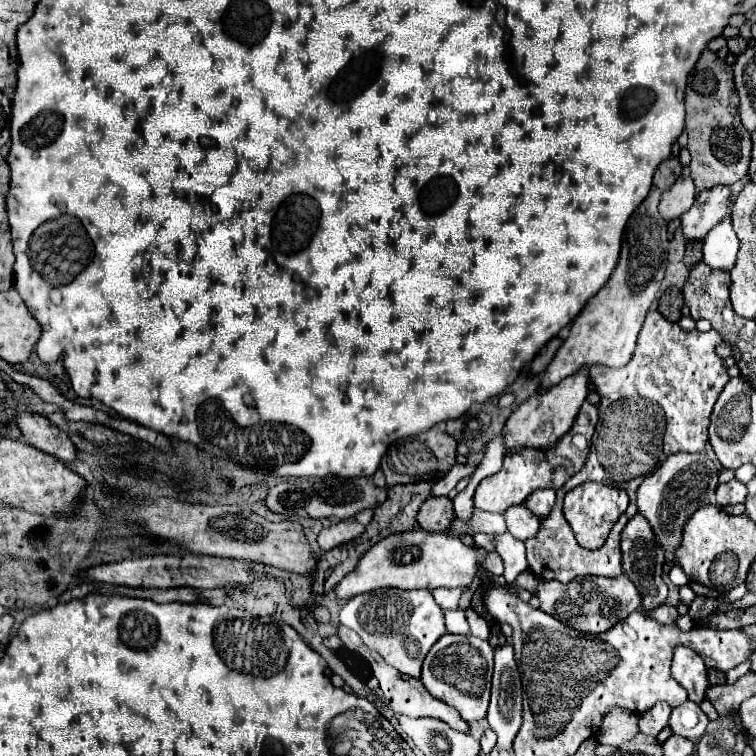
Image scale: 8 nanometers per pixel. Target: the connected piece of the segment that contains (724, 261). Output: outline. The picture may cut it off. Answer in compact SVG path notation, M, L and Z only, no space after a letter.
M725 219L709 233L703 241L703 261L713 269L731 269L739 251L739 239L731 227L731 221Z

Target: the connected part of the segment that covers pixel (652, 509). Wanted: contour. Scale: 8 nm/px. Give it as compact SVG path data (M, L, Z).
M673 453L669 455L651 477L645 477L637 489L639 513L647 517L657 541L675 551L681 543L681 531L685 521L707 503L715 503L715 487L719 485L719 471L705 453Z

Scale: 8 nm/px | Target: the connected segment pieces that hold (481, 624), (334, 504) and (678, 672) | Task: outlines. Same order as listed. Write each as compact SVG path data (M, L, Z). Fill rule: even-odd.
M465 609L465 615L467 615L469 627L471 627L471 635L481 637L481 639L489 639L489 623L483 617L479 617L473 609Z
M323 477L323 479L295 479L281 481L273 489L269 489L265 505L273 513L281 513L285 517L337 517L349 519L355 517L363 509L375 509L387 497L387 489L377 487L371 477Z
M677 645L673 651L673 679L683 685L689 693L693 703L701 703L705 699L705 689L709 687L707 681L707 667L701 657L689 649L687 645Z

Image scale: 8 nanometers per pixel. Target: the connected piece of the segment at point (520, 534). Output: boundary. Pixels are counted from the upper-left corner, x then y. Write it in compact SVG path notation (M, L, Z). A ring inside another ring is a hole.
M515 505L505 511L505 523L507 531L517 537L519 541L527 541L529 537L535 537L539 529L539 517L535 517L525 505Z

